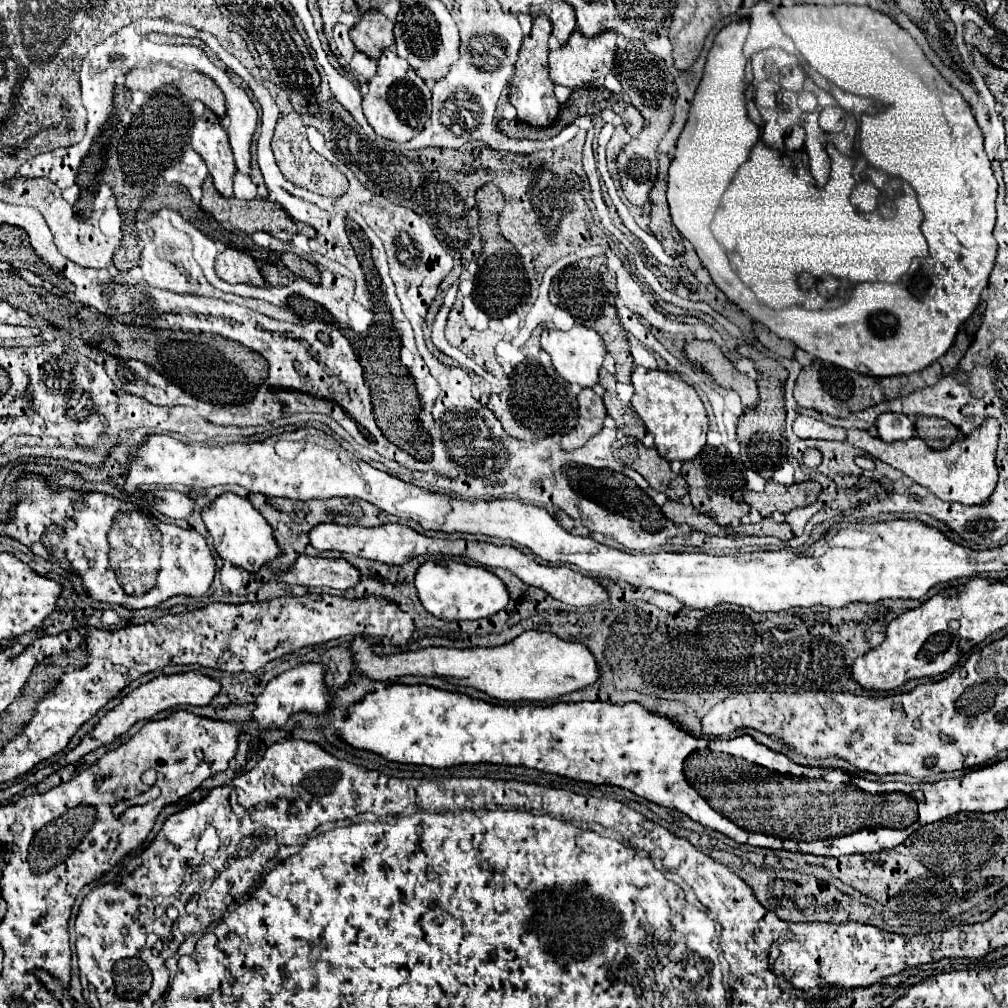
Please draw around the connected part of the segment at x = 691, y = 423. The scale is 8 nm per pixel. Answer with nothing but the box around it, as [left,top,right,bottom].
[631,368,709,462]

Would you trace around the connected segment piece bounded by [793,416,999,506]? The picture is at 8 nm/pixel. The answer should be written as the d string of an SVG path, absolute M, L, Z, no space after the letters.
M799 416L793 424L793 432L799 438L815 438L815 440L839 440L849 442L873 458L901 470L909 478L913 478L917 484L931 490L935 496L947 502L959 502L959 504L987 504L995 486L997 486L997 466L995 466L995 448L997 448L997 434L999 434L999 422L987 420L981 428L977 428L971 436L963 438L963 442L953 442L947 450L931 450L923 440L911 438L911 440L899 440L899 442L883 442L875 436L871 436L865 430L845 430L827 426L825 422L819 422L809 416Z

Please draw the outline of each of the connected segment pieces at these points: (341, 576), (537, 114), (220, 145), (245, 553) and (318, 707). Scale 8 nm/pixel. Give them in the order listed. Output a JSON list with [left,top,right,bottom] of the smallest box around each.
[[279,556,361,590],[509,16,559,128],[191,110,237,198],[203,492,281,574],[253,664,327,728]]

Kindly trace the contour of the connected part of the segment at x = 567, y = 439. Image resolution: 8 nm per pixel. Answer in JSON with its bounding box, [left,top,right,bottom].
[561,388,607,450]

